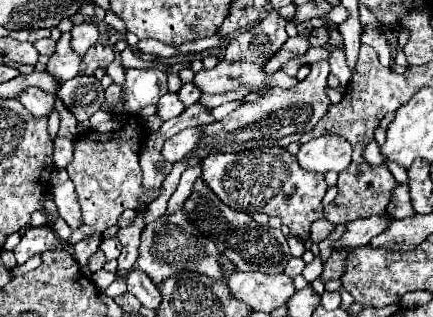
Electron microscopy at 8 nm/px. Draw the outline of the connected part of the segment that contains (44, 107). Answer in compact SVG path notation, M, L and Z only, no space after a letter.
M29 86L19 94L19 100L25 104L25 108L29 108L33 116L49 116L55 98L53 94L43 92L41 88Z

